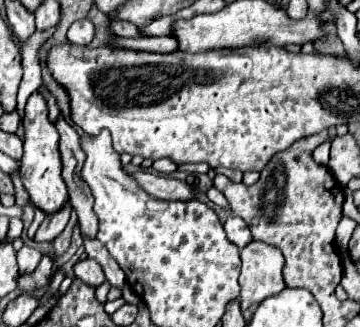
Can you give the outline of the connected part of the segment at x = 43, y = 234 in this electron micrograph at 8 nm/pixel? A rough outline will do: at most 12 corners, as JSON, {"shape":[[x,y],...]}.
{"shape":[[69,204],[49,214],[39,226],[35,242],[51,242],[67,226]]}

